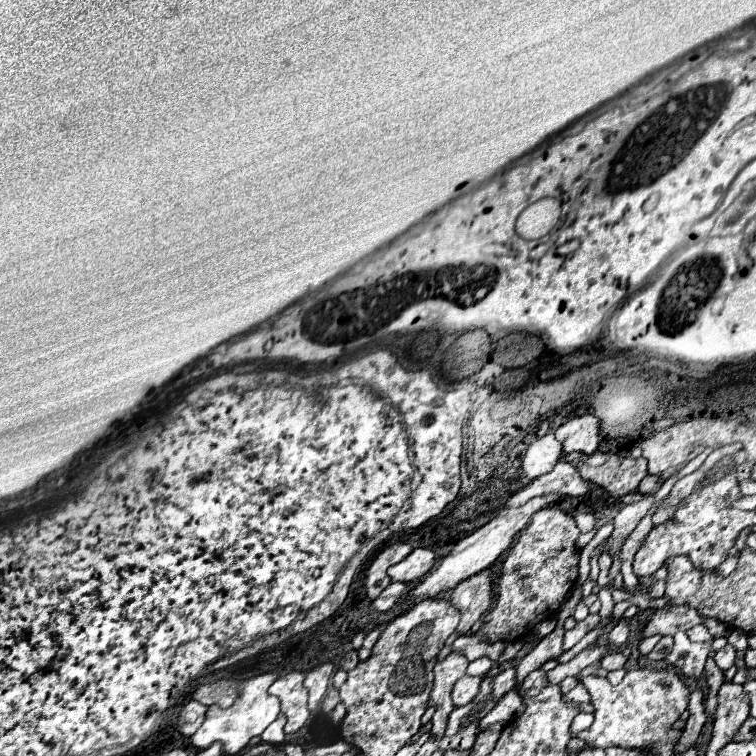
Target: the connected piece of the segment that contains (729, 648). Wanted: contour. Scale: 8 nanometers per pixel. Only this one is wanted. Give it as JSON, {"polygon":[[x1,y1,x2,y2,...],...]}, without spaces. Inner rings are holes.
{"polygon":[[725,645,721,651,715,653,715,663,721,671,727,671,731,665,735,665,735,649,733,645]]}

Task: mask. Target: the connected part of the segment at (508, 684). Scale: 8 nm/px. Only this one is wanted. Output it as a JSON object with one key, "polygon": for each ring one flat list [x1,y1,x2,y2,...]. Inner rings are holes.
{"polygon":[[507,667,501,673,491,677,491,699,497,705,505,693,509,693,511,689,515,689,515,669]]}

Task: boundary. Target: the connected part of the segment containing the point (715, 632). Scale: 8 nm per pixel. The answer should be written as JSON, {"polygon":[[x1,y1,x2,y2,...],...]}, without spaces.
{"polygon":[[707,619,707,625,705,625,709,631,711,631,711,635,714,638,725,637,728,638,732,633,732,628,725,623,721,623,721,621,717,621,717,619]]}

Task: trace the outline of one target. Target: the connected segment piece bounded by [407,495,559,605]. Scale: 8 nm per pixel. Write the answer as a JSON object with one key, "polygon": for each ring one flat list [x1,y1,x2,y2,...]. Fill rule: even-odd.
{"polygon":[[559,495,533,497,533,499,529,499,529,501,527,501,525,505,521,505,521,507,513,507,513,509,503,511,501,515,497,515,495,519,491,519,489,523,485,523,481,529,477,529,475,533,471,533,471,535,465,537,463,541,459,541,459,543,455,545,455,549,443,559,443,563,441,563,433,573,429,573,429,575,407,595,407,605,413,605,417,597,425,597,425,599,427,599,427,597,439,595,441,591,453,589,453,587,457,587,461,581,465,581,465,579,473,577,475,573,487,569,499,555,503,555,505,549,509,549,513,537,529,523,531,515,533,515,535,511,551,505,553,501,557,501,557,497,559,497]]}

